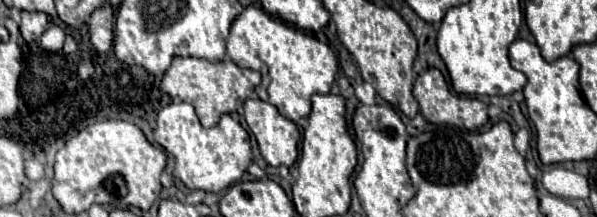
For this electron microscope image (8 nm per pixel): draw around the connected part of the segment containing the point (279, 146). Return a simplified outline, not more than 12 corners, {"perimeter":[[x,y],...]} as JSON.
{"perimeter":[[244,101],[244,119],[268,165],[292,167],[298,127],[272,103]]}

